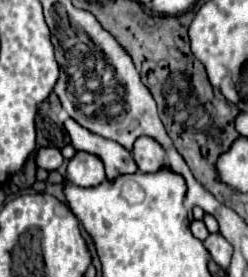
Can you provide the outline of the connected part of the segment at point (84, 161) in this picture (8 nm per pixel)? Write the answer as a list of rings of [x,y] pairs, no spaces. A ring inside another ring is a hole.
[[[78,150],[68,160],[68,178],[76,186],[98,186],[102,180],[106,180],[104,164],[102,160],[98,160],[98,156]]]

